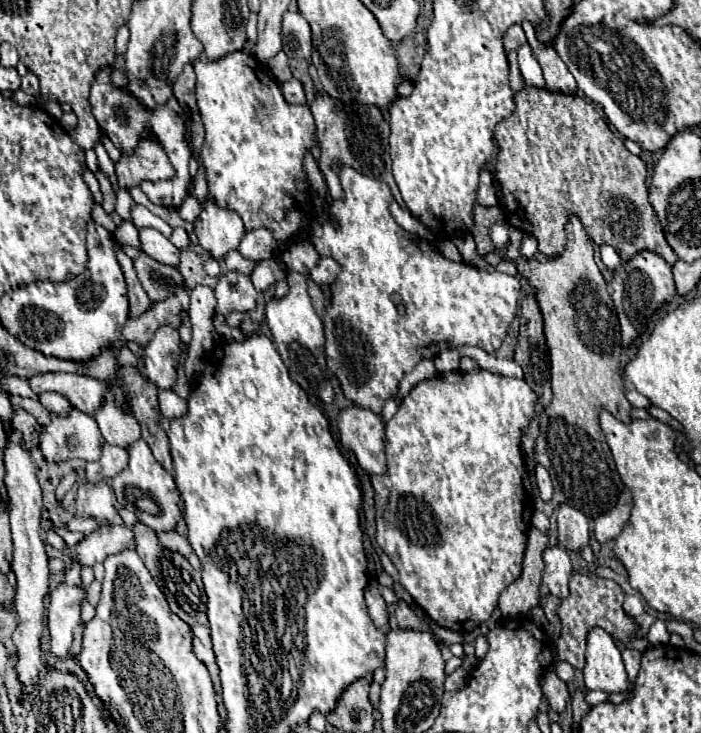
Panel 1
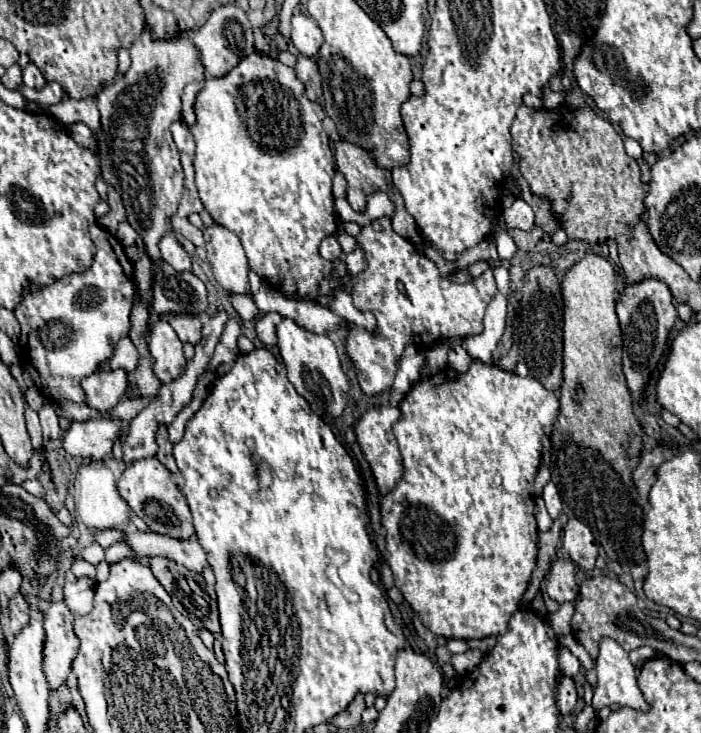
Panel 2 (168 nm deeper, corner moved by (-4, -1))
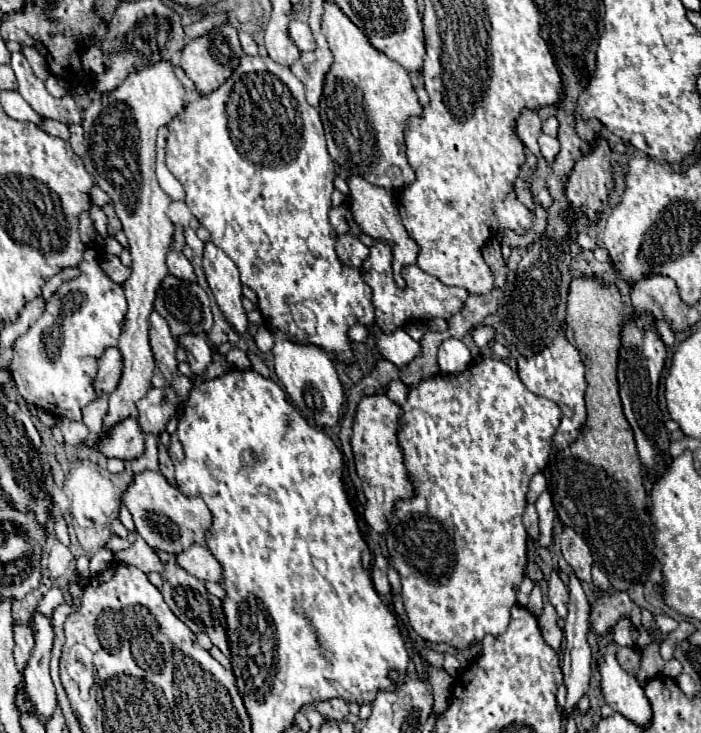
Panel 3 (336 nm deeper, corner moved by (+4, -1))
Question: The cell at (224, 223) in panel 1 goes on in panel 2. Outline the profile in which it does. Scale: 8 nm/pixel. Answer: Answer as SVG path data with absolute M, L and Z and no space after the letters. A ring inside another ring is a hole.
M220 224L204 226L202 232L208 250L208 262L212 264L218 284L228 292L250 292L246 278L248 258L240 238L236 238L236 234L232 234L230 230L224 230L224 226Z

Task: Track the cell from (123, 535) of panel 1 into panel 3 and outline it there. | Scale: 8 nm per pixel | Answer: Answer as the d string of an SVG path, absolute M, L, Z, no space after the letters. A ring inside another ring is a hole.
M194 544L188 550L184 550L182 554L178 554L176 560L188 574L196 576L198 580L220 582L220 578L222 578L220 562L216 562L216 558L212 556L212 552L206 546Z

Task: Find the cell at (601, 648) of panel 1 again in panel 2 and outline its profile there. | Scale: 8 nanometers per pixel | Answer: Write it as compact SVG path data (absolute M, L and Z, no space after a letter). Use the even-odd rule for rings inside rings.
M612 638L600 640L600 654L596 660L596 690L592 698L594 710L618 702L634 710L648 710L648 704L636 684L634 666L628 660L628 652Z

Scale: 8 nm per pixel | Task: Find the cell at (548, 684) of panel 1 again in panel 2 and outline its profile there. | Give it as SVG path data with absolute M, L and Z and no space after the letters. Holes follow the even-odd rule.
M560 676L558 686L556 686L556 706L560 714L568 716L572 708L576 706L576 684L568 676Z

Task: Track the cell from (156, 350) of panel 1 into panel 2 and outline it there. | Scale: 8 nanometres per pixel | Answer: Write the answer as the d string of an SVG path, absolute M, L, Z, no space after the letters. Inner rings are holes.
M158 320L150 328L148 350L154 358L154 372L160 382L172 382L180 378L186 366L186 358L182 352L182 342L178 340L172 326L164 320Z

